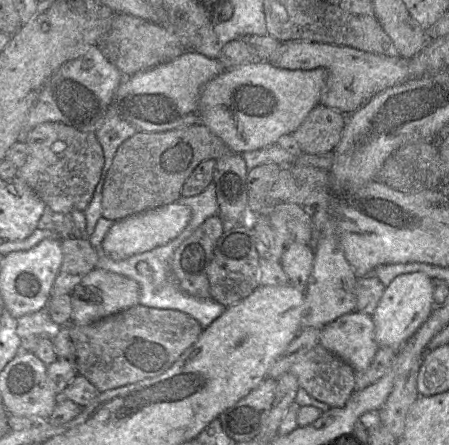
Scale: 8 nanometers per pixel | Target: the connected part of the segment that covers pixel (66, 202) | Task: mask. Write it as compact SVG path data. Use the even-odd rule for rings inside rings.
M60 122L37 125L28 134L26 163L17 176L44 201L53 212L84 213L88 207L104 165L103 149L94 132L81 132Z

